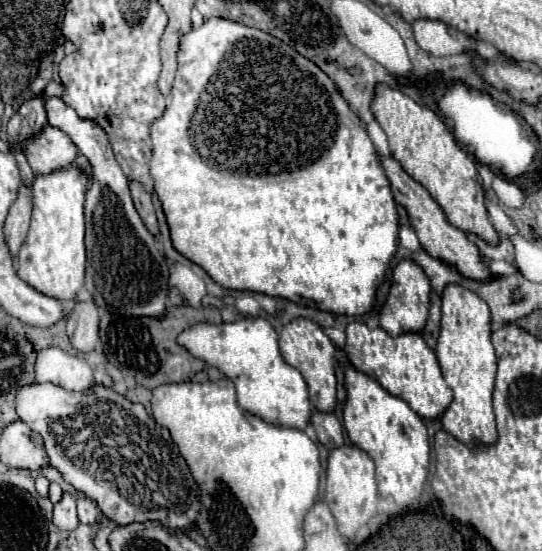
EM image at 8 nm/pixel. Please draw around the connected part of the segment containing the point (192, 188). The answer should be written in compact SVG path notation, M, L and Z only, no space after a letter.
M213 17L207 19L199 29L191 29L187 35L181 37L175 91L181 89L181 83L185 83L187 99L173 109L165 109L165 113L151 125L151 177L155 181L155 193L161 201L171 231L173 247L183 257L203 267L207 275L225 289L265 293L337 315L363 315L365 311L369 311L375 301L375 289L381 283L391 257L395 255L395 241L399 229L397 209L395 199L391 195L389 179L385 177L385 171L377 159L375 145L371 143L361 119L339 95L333 81L315 63L299 55L293 47L263 33L261 29Z

